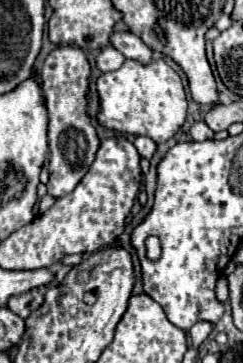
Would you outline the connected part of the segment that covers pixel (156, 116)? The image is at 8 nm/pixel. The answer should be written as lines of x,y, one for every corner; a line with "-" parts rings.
125,60
125,64
119,70
107,72
97,80
97,92
101,98
101,114
99,122
105,128
117,130
121,134
133,134
133,136
149,136
157,144
167,142
175,136
175,132
183,126
185,114
187,114
187,98
183,92
183,84
179,74
171,66
165,64
165,60
151,60
149,64
141,64
137,60

